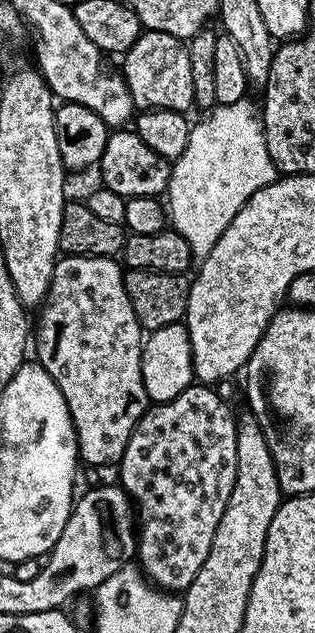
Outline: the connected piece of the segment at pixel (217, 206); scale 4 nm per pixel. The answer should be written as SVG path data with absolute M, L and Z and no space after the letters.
M245 98L232 105L219 103L207 114L211 114L207 119L195 122L184 153L173 160L170 168L170 180L164 192L168 223L188 241L195 260L204 260L212 253L212 245L220 241L224 229L228 229L232 217L240 213L252 193L279 178L280 172L268 153L259 108L250 102Z

